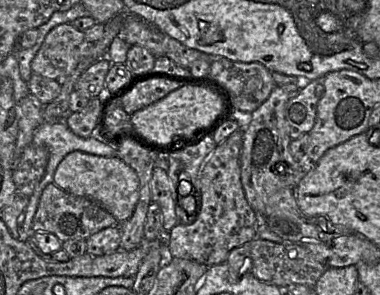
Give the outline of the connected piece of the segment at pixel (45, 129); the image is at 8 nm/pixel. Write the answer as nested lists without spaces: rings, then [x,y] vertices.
[[[56,121],[56,122],[43,122],[34,132],[33,136],[33,144],[38,146],[45,146],[49,150],[49,159],[47,163],[47,167],[45,170],[45,174],[41,181],[35,187],[33,193],[29,197],[27,206],[25,208],[24,214],[22,216],[22,223],[20,228],[24,235],[31,235],[32,236],[32,221],[35,215],[35,212],[38,207],[39,199],[41,197],[43,189],[51,182],[54,181],[54,174],[55,171],[62,161],[62,159],[70,152],[73,151],[81,151],[97,156],[103,157],[116,157],[116,150],[114,150],[111,146],[105,144],[101,141],[96,134],[88,137],[82,138],[75,135],[70,128],[67,126],[65,121]]]

